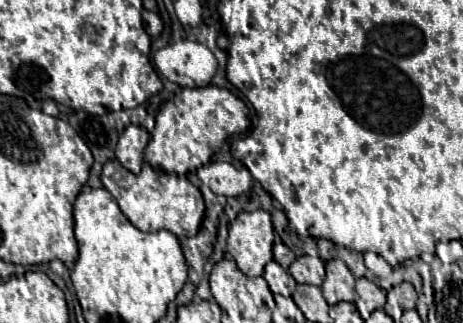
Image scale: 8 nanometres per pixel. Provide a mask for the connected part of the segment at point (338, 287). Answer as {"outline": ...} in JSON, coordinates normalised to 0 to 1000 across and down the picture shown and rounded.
{"outline":[[[715,802],[702,814],[706,864],[693,895],[706,938],[717,947],[732,932],[767,932],[767,864],[754,827],[737,802]]]}

